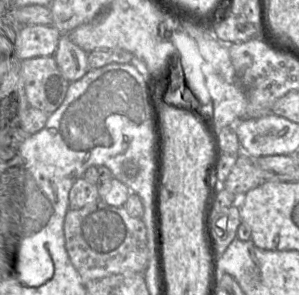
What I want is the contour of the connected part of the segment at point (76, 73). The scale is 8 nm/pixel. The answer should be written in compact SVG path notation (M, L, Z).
M62 34L54 58L69 82L81 79L89 70L88 53L76 45L68 34Z

